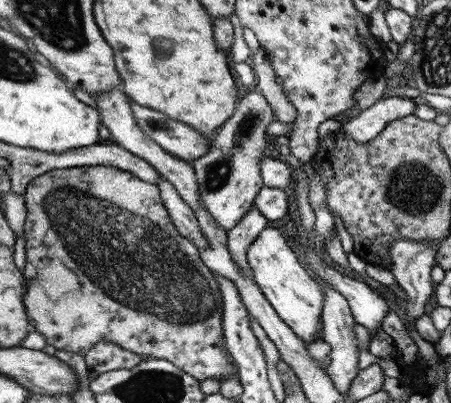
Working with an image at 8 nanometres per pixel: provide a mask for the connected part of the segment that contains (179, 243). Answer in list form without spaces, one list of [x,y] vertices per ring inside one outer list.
[[[94,165],[59,168],[46,171],[43,175],[31,179],[24,189],[23,202],[26,209],[26,218],[22,229],[25,236],[26,264],[22,275],[26,281],[26,293],[22,295],[22,300],[30,330],[43,335],[46,343],[55,349],[71,351],[71,353],[77,353],[81,356],[84,356],[94,343],[104,339],[137,355],[148,355],[150,358],[167,360],[200,382],[209,379],[209,377],[215,379],[232,377],[232,373],[235,372],[235,364],[228,360],[227,351],[223,346],[222,297],[218,283],[200,260],[199,249],[196,245],[179,235],[179,231],[171,223],[168,213],[163,208],[163,202],[159,198],[159,190],[155,184],[147,183],[131,175],[128,171],[121,171],[116,167]]]

